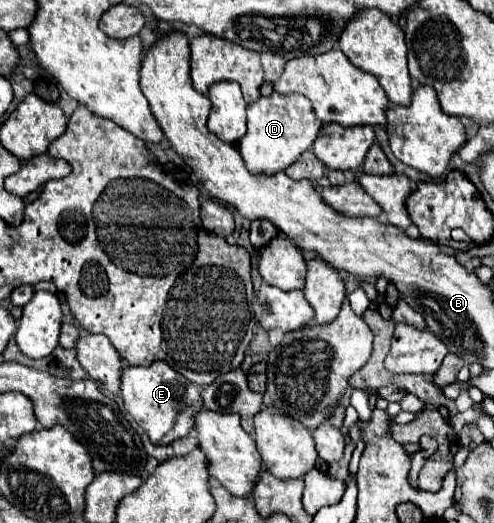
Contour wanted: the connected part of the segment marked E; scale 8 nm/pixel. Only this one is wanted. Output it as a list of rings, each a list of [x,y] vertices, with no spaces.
[[[156,360],[150,366],[124,366],[120,394],[128,414],[148,432],[154,444],[170,444],[194,428],[194,412],[202,408],[200,390],[166,362]]]

